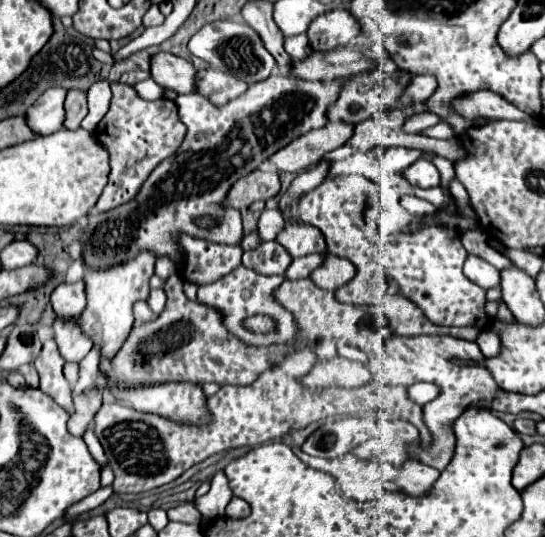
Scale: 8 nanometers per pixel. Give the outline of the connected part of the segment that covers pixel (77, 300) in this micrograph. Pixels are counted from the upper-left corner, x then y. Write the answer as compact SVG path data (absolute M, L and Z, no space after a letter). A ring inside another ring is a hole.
M81 260L81 272L78 268L71 268L67 272L67 280L58 285L52 293L52 307L58 317L78 317L86 307L86 293L84 282L84 268ZM79 277L78 283L74 279Z

